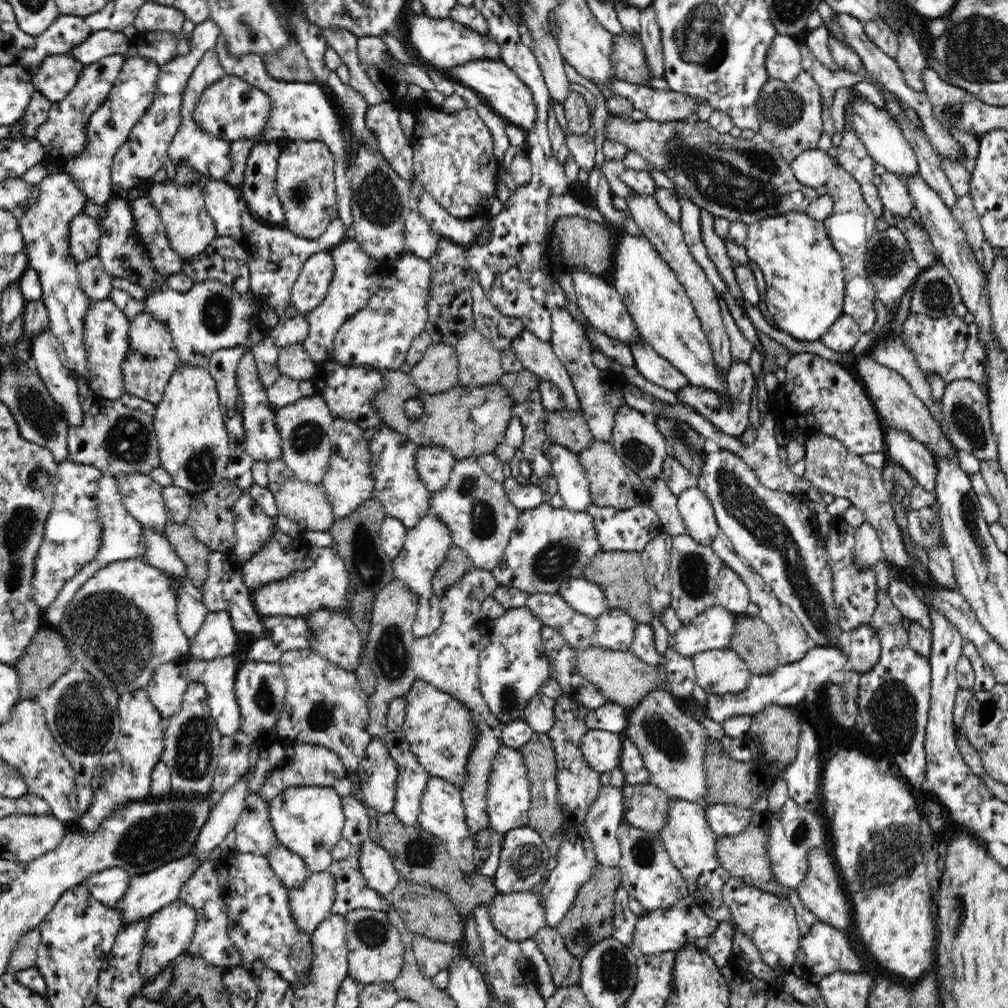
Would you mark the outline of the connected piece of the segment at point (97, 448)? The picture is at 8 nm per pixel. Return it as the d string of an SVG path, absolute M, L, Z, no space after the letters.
M130 394L120 396L118 400L106 400L96 397L92 407L82 418L81 426L70 424L68 430L68 460L76 464L87 464L98 468L103 473L120 476L124 474L140 473L149 475L152 470L161 466L159 457L158 440L153 426L156 413L154 403Z

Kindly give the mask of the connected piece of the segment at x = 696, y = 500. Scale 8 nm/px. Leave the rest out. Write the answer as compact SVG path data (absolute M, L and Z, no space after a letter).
M693 481L686 490L676 494L676 498L688 534L698 544L708 546L710 540L721 532L707 494Z

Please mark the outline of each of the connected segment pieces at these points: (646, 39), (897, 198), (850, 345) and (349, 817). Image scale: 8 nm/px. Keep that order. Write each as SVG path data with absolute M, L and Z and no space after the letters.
M652 2L646 4L646 8L639 10L639 22L641 41L651 72L654 78L662 79L664 74L662 34Z
M890 172L881 176L877 192L884 208L888 208L893 214L908 216L910 208L914 206L908 187L900 177Z
M843 312L818 340L830 350L848 352L848 350L852 351L855 348L861 333L858 323Z
M354 795L341 798L343 813L346 814L346 824L344 824L341 835L346 841L352 844L360 844L364 838L368 838L368 811L364 803Z

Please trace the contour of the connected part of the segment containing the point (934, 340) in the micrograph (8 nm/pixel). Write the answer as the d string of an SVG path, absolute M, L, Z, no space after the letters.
M910 313L903 322L910 350L914 354L918 367L924 375L936 373L946 383L959 379L970 379L987 392L985 374L986 353L978 341L976 323L966 324L962 317L956 315L944 318L930 318L924 314Z

